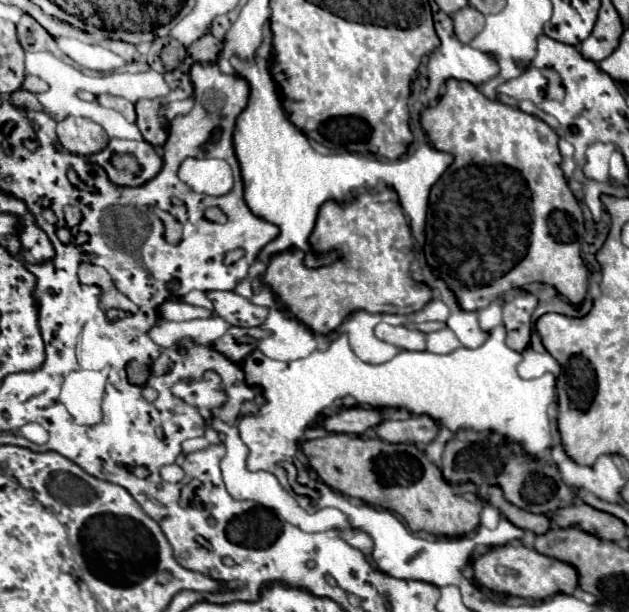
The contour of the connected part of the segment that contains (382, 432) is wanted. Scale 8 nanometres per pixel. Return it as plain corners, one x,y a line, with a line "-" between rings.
410,417
406,421
382,421
374,427
376,435
388,443
430,443
438,435
438,425
426,417

